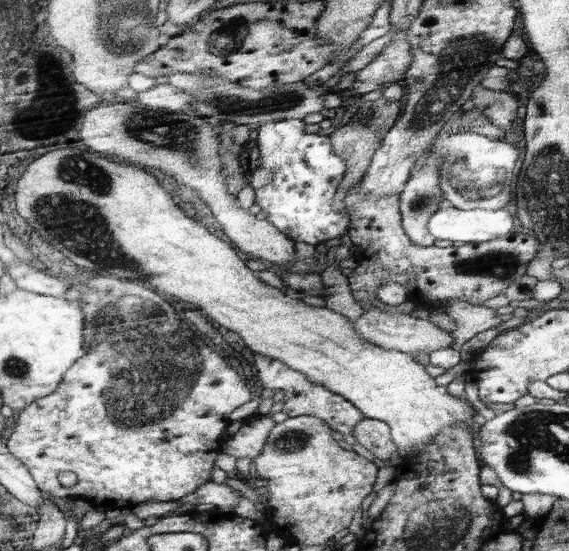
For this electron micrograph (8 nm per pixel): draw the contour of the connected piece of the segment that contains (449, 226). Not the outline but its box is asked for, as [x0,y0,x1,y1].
[426,204,514,242]

